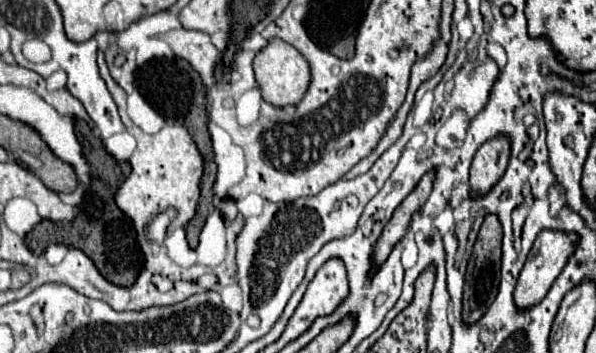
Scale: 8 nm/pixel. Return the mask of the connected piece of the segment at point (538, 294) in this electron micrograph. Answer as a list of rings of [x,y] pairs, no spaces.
[[[543,230],[543,232],[539,232],[539,236],[537,236],[537,240],[535,240],[535,244],[533,244],[529,256],[527,256],[527,262],[521,270],[521,276],[517,280],[515,304],[519,308],[529,308],[529,306],[539,304],[545,298],[545,294],[549,292],[555,278],[565,268],[567,260],[573,256],[575,248],[577,248],[577,234],[573,234],[573,232],[563,232],[563,230]]]

